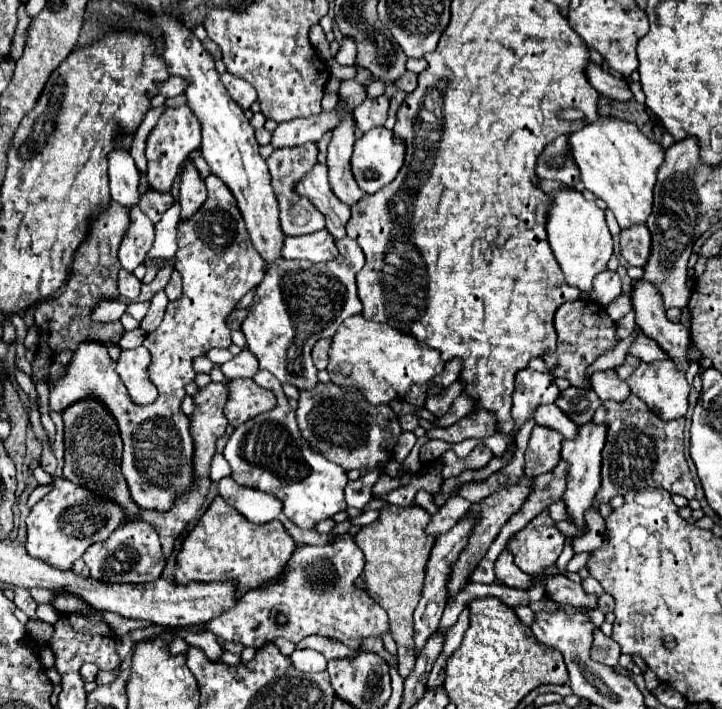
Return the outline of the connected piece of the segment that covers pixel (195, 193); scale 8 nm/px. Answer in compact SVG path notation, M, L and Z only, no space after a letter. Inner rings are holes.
M188 162L180 182L180 220L184 222L192 218L192 214L204 204L204 200L206 200L204 180L200 180L200 174L194 168L194 164Z

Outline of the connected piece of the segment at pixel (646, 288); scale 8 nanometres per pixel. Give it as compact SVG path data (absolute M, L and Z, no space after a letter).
M640 280L634 286L632 302L636 310L636 324L638 328L658 342L658 346L668 354L668 358L680 368L682 372L688 370L688 342L690 332L684 324L674 324L666 318L666 310L662 306L662 296L654 288L654 284L648 284Z

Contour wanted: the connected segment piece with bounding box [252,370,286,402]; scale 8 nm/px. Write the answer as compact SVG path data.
M258 370L258 372L256 372L256 376L254 376L252 380L254 380L258 386L262 386L262 388L272 390L272 392L274 392L274 396L278 398L278 402L286 402L286 396L284 396L284 392L282 392L282 384L280 384L280 380L276 380L270 372Z

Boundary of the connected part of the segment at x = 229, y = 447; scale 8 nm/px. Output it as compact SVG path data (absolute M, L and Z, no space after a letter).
M288 404L276 406L278 408L262 412L238 426L224 448L224 458L232 468L232 480L236 480L236 484L276 494L284 504L288 520L300 528L314 530L316 522L328 520L336 512L346 510L346 470L310 448L310 444L302 438L294 410Z

